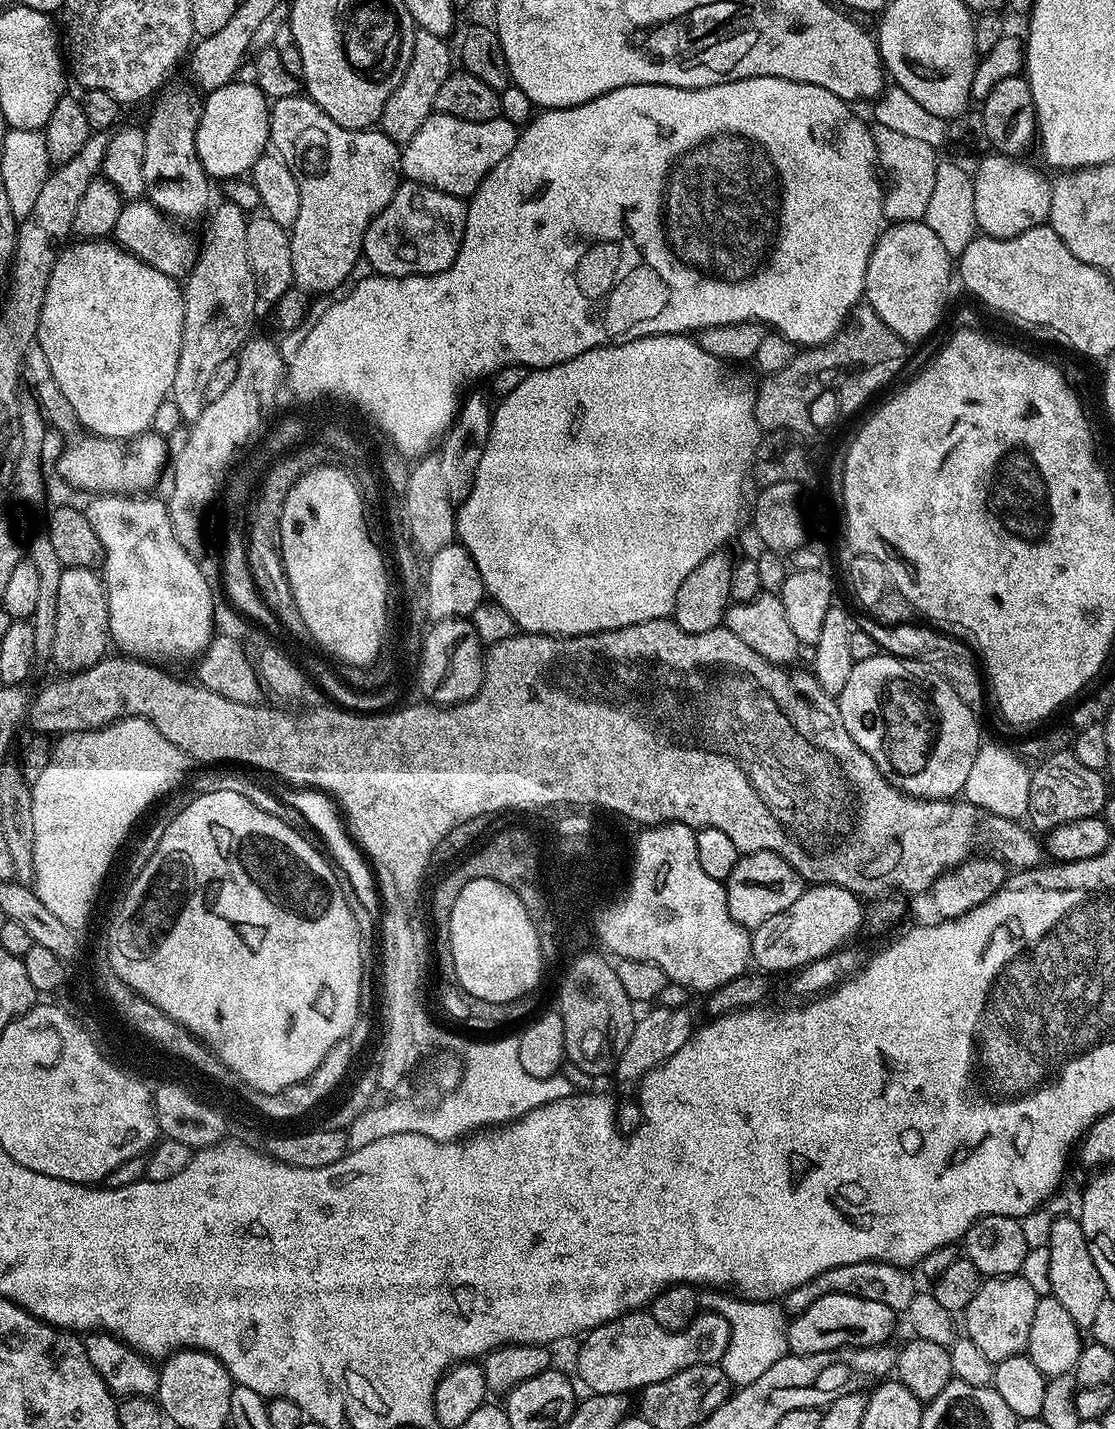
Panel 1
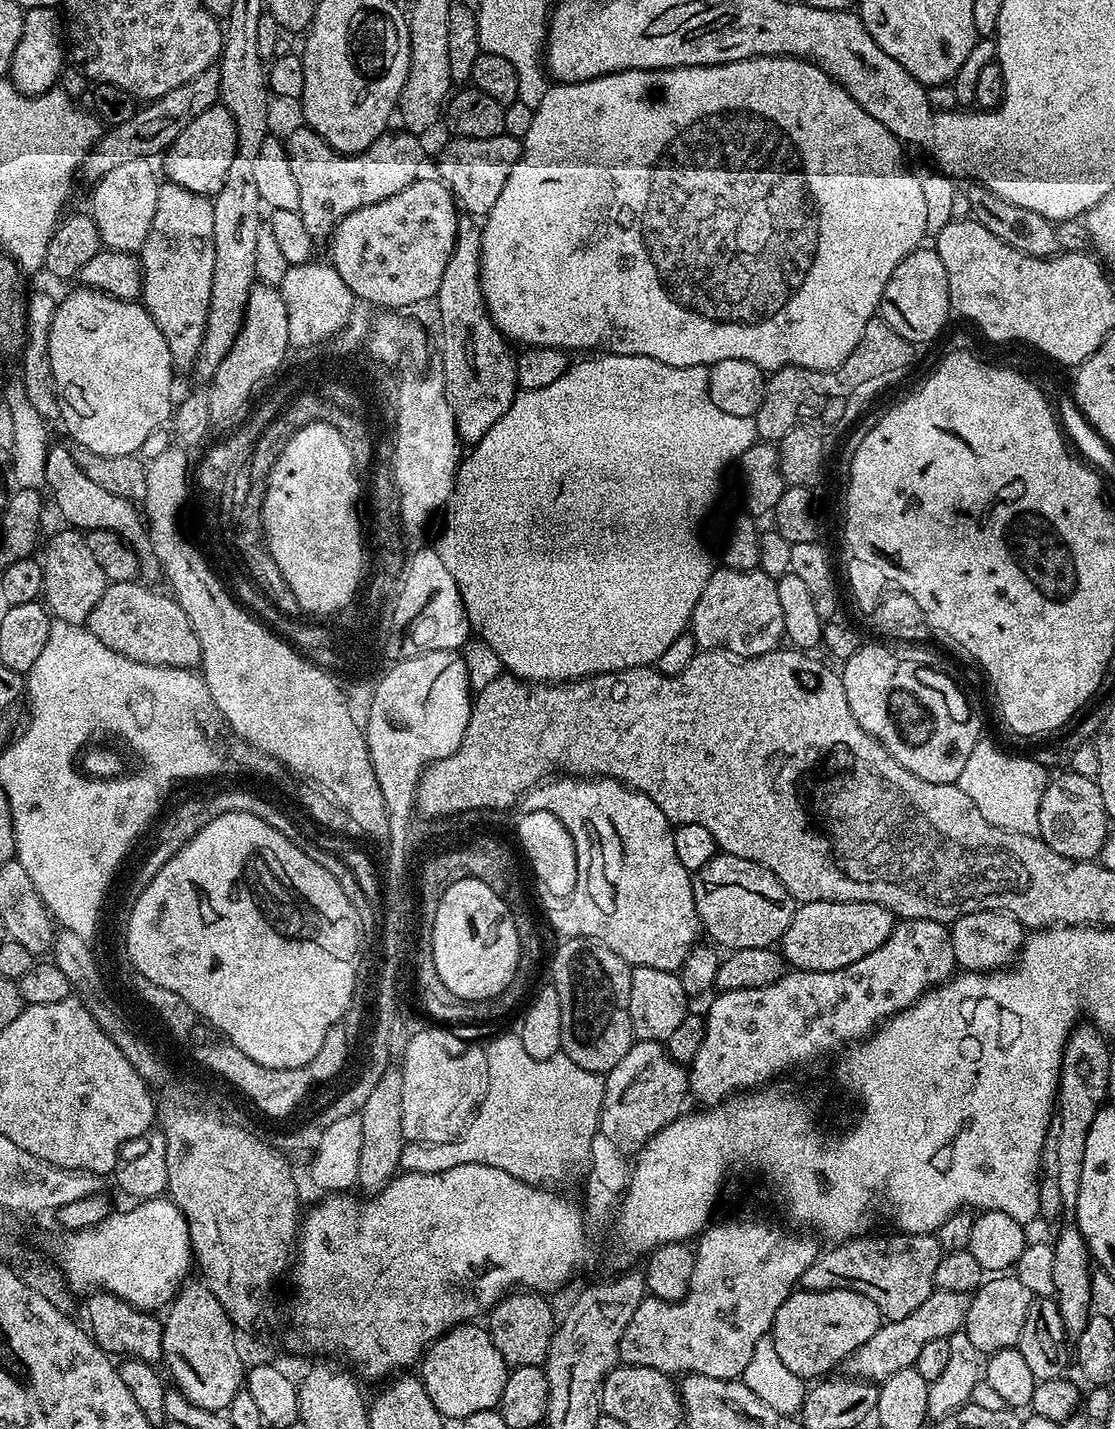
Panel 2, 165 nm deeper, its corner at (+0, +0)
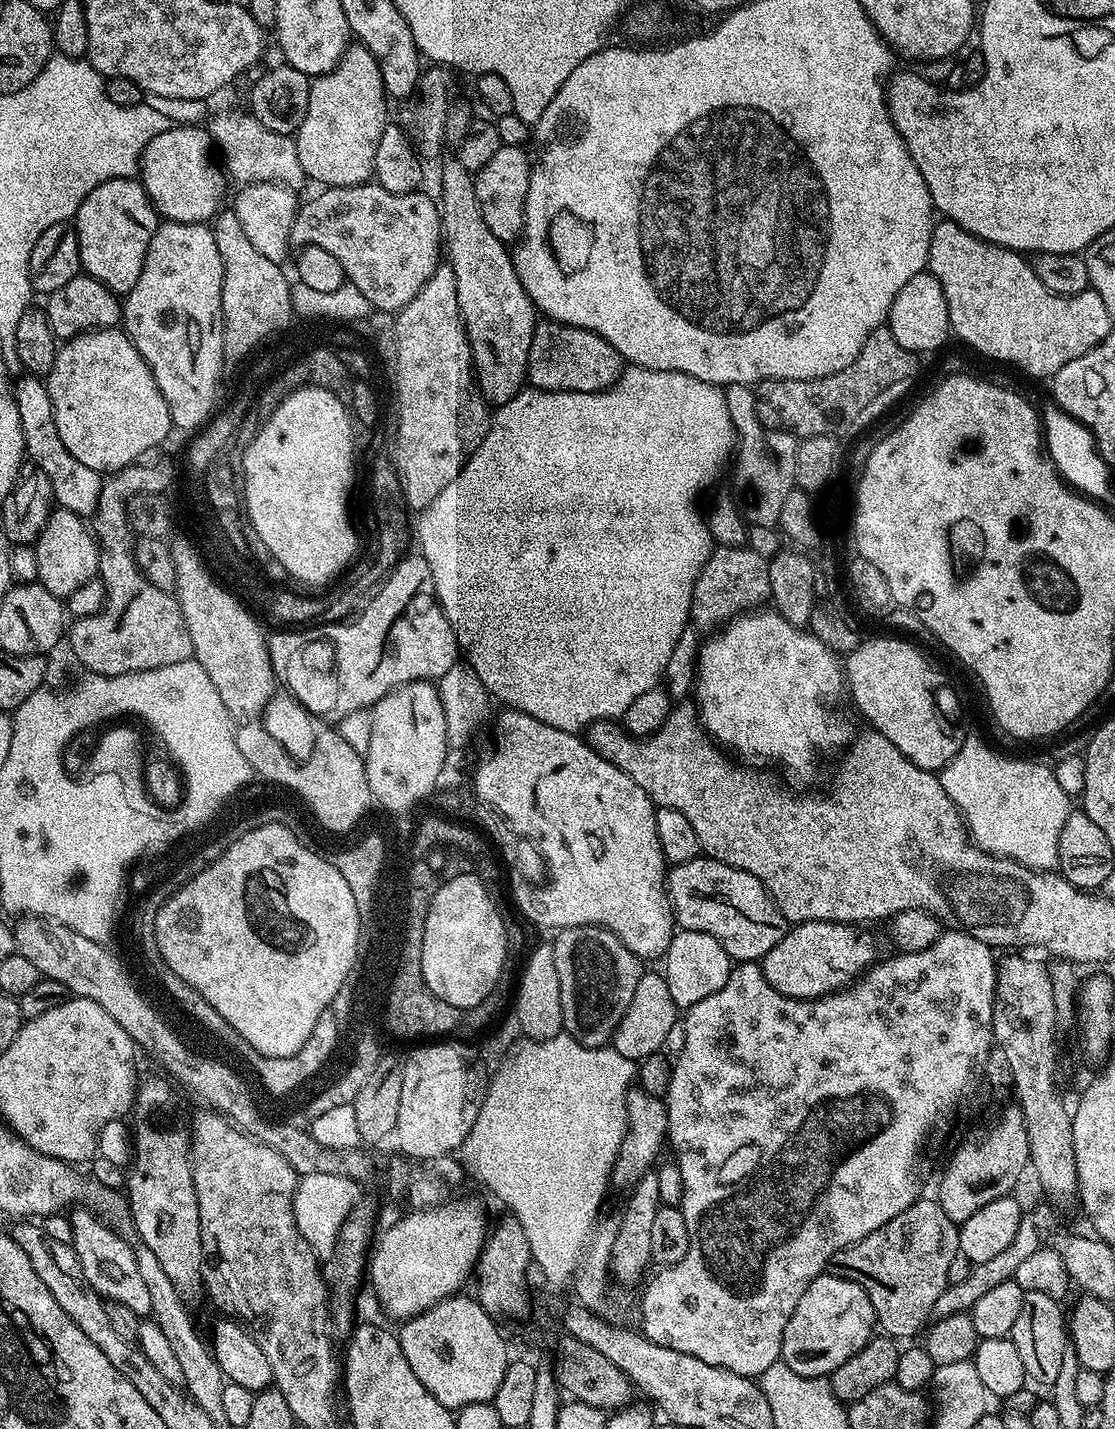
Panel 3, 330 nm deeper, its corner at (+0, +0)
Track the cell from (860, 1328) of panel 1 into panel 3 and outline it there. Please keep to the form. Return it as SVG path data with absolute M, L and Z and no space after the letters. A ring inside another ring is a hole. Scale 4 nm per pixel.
M821 1274L818 1278L814 1278L814 1282L810 1282L810 1286L806 1286L806 1294L802 1294L802 1298L798 1298L798 1306L794 1306L794 1314L790 1314L790 1322L786 1322L786 1330L782 1334L780 1360L786 1366L790 1366L790 1370L794 1370L794 1374L831 1377L832 1372L838 1370L838 1366L842 1366L842 1362L846 1362L846 1358L854 1358L854 1354L858 1354L858 1350L862 1350L866 1346L866 1342L872 1339L876 1327L874 1306L870 1306L870 1298L866 1298L866 1290L862 1290L862 1286L858 1286L858 1282L850 1282L841 1276Z

